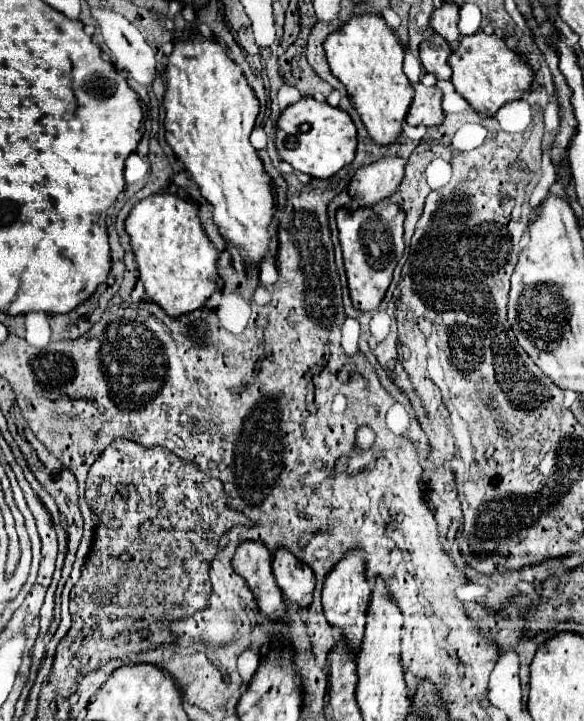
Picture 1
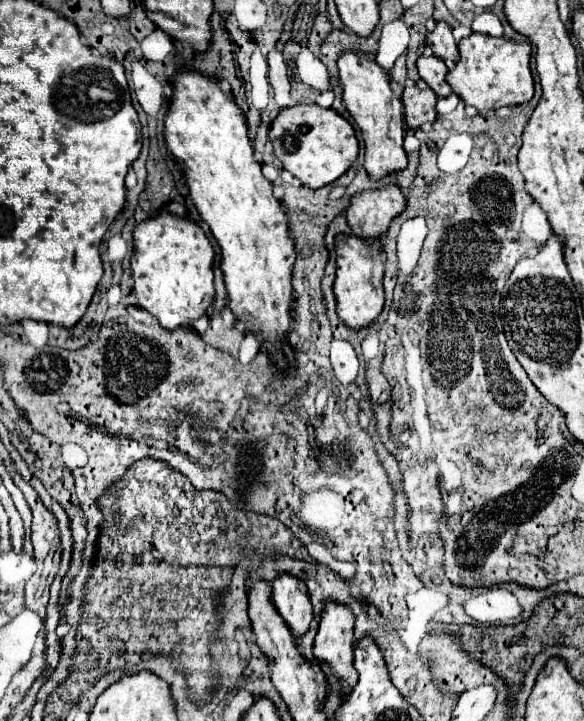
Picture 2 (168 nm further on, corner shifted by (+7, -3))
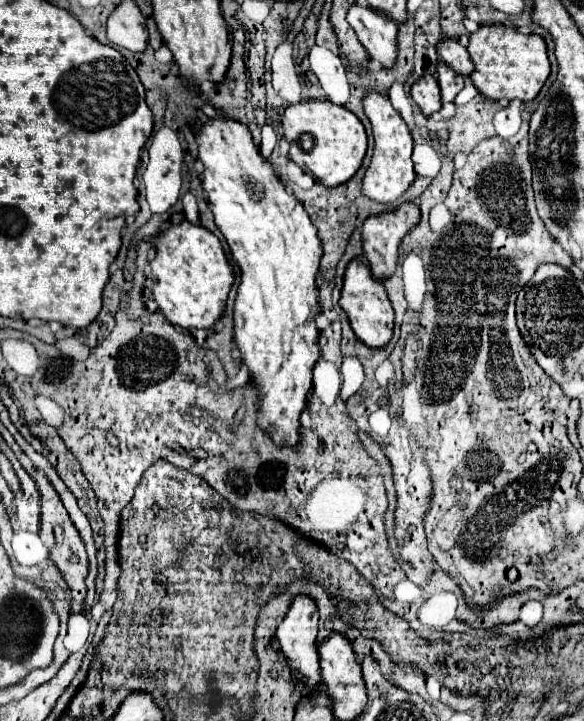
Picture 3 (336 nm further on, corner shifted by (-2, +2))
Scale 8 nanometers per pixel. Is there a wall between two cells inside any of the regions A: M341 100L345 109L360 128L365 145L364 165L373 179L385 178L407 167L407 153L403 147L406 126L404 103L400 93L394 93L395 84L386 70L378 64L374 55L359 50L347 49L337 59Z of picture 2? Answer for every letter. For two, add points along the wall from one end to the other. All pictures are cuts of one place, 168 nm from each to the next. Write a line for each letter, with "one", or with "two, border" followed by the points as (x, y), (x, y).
A: one

